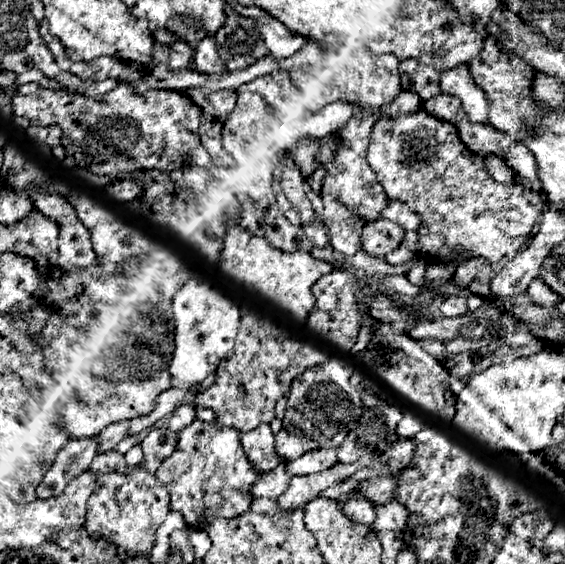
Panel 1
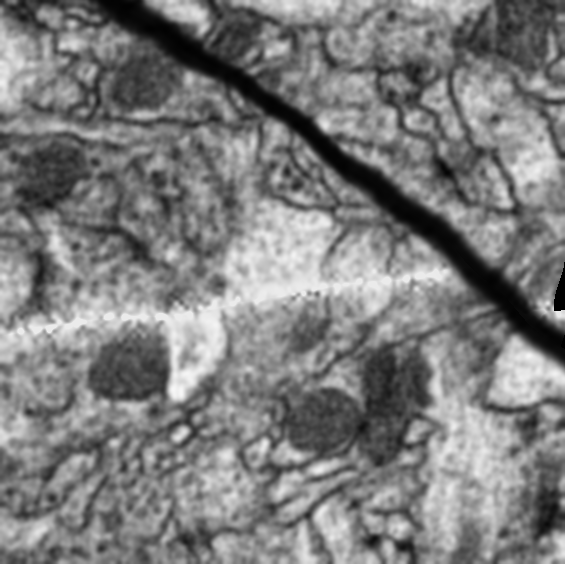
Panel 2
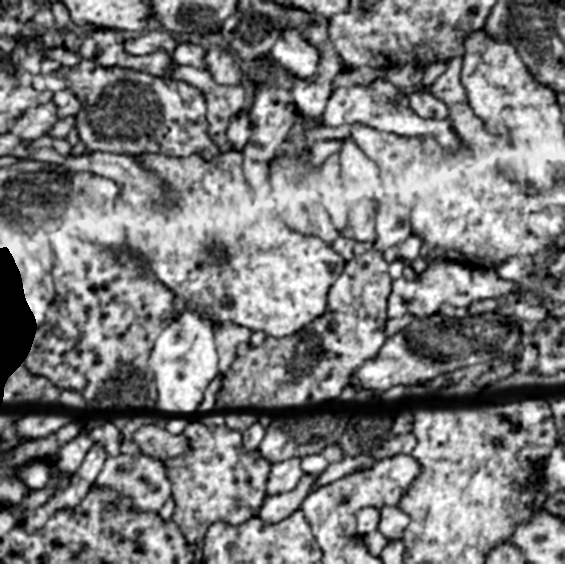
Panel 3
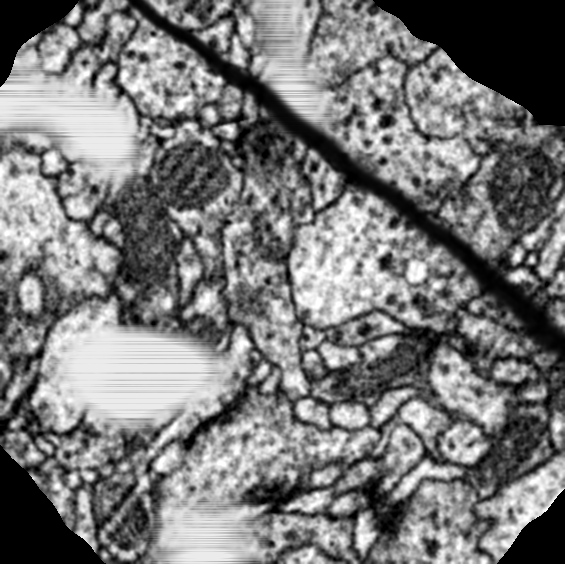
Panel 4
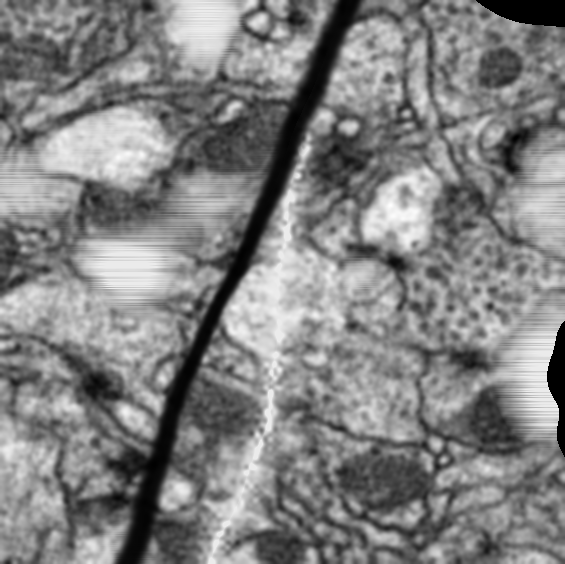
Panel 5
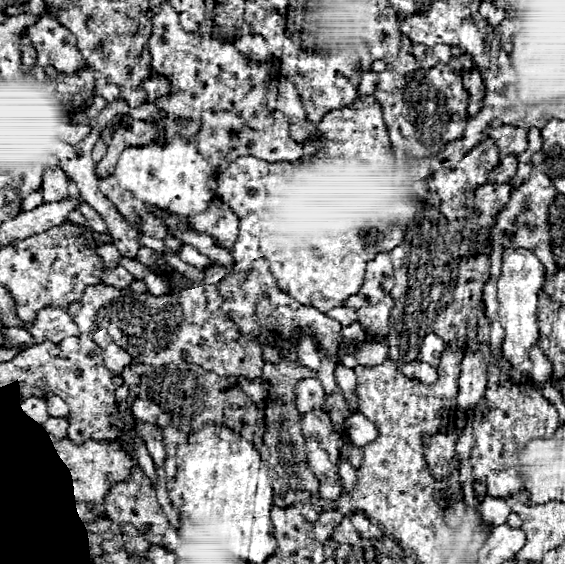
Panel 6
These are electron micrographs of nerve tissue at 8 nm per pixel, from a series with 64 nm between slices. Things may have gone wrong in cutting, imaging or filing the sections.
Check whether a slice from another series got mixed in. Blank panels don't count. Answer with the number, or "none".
none

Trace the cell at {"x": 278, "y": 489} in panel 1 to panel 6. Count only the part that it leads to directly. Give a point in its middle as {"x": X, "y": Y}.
{"x": 54, "y": 324}

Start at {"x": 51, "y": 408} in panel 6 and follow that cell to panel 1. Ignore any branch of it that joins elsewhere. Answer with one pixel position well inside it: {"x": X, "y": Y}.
{"x": 360, "y": 511}

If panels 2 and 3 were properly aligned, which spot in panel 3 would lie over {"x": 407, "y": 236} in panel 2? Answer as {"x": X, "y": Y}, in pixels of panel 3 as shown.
{"x": 405, "y": 275}

